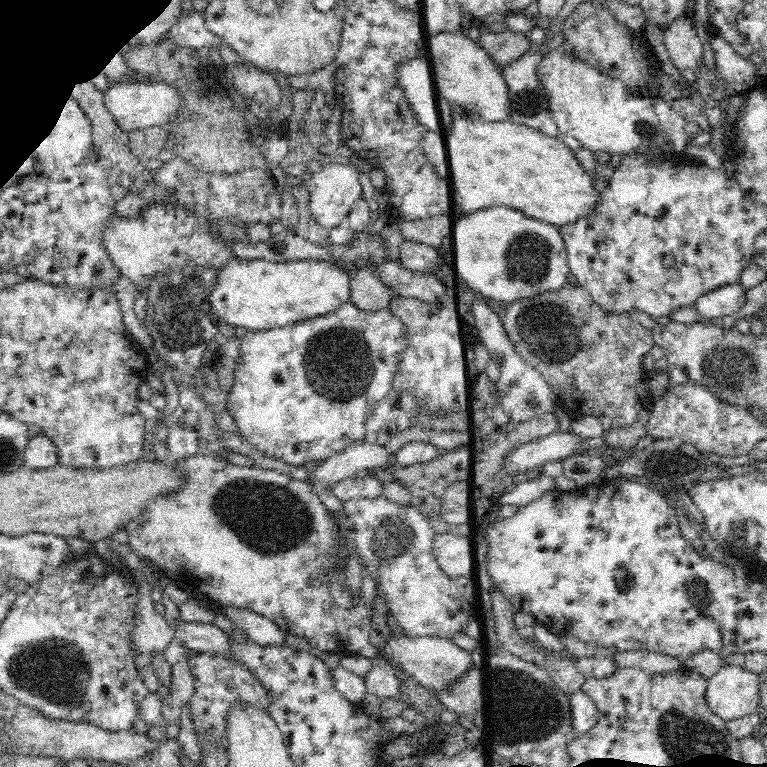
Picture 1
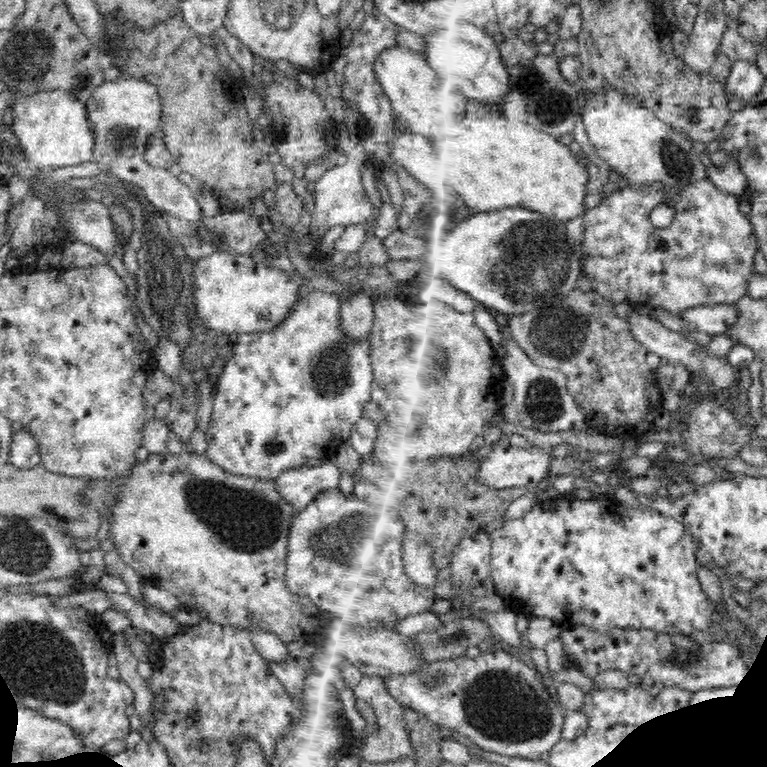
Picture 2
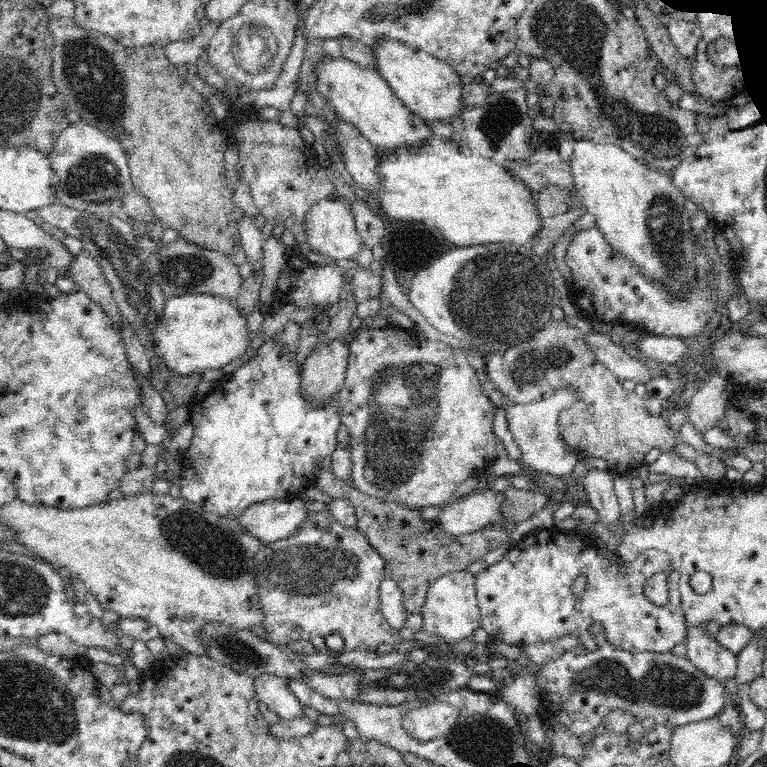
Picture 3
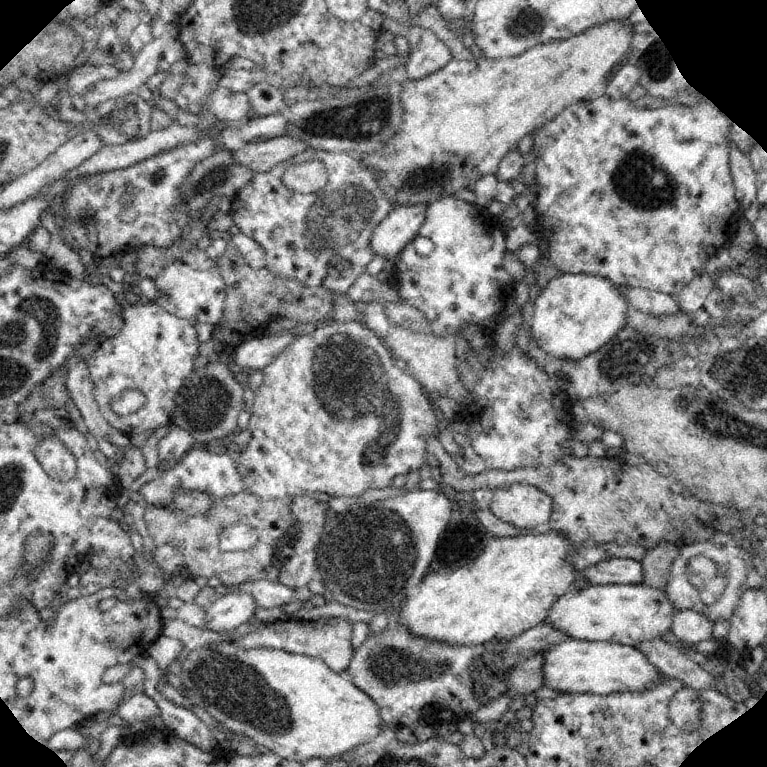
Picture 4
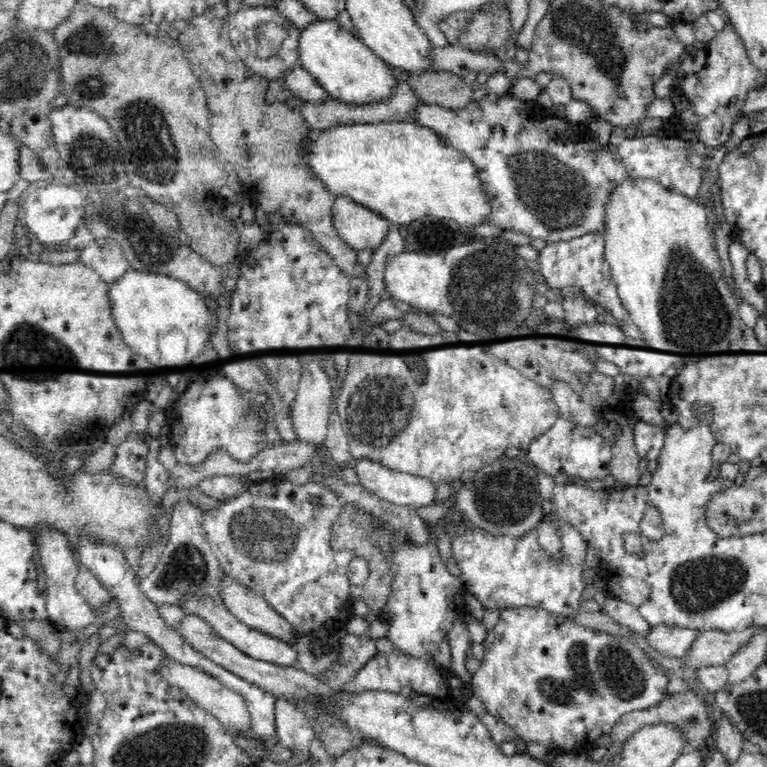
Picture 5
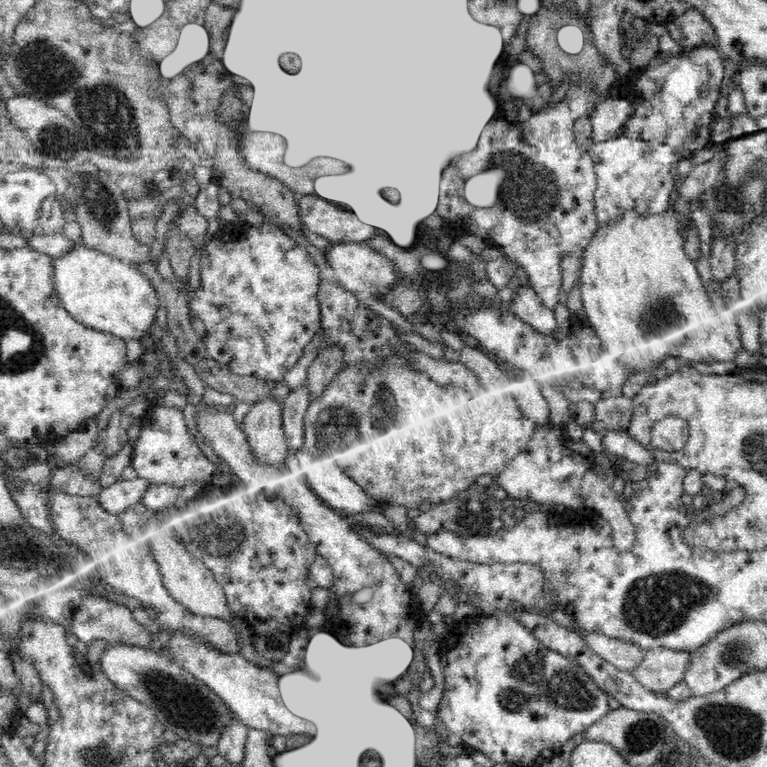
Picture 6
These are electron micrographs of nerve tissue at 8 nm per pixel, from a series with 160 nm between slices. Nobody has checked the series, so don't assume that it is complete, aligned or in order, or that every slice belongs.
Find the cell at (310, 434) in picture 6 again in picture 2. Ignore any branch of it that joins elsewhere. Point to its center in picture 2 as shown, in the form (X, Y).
(441, 381)

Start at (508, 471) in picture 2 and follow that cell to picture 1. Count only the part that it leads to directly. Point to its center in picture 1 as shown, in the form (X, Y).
(554, 447)

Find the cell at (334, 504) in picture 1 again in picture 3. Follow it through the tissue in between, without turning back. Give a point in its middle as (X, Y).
(274, 520)

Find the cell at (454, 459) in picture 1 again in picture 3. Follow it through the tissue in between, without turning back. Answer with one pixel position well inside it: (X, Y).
(418, 552)

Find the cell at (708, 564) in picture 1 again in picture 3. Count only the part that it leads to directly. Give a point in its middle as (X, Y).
(527, 599)

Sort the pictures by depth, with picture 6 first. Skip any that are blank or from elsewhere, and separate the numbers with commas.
6, 5, 4, 3, 2, 1

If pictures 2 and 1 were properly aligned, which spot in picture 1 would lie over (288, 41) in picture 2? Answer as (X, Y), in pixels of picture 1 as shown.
(277, 38)

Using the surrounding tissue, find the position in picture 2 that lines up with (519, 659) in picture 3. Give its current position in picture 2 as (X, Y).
(526, 625)

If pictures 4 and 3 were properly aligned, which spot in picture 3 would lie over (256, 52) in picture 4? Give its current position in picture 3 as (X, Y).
(236, 747)

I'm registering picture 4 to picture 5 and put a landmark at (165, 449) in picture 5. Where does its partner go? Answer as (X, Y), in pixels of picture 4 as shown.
(481, 194)

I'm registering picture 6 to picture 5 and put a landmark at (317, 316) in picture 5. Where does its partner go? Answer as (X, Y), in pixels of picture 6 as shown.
(287, 301)

